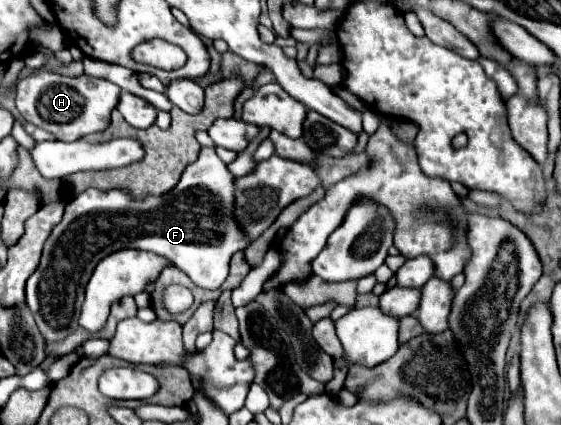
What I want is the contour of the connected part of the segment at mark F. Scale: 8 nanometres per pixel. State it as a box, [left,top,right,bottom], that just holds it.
[27,147,251,343]

